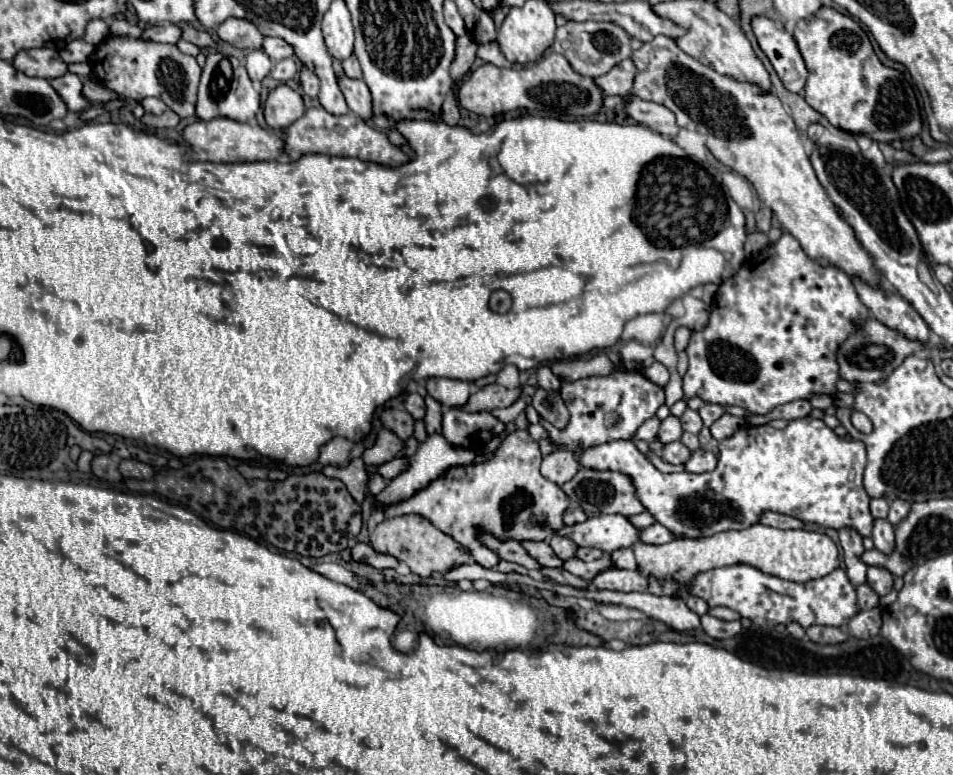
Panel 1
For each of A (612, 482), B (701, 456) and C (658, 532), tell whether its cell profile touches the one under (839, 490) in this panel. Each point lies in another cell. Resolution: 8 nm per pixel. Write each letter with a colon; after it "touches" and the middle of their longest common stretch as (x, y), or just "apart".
A: touches (611, 470)
B: touches (704, 472)
C: touches (670, 530)

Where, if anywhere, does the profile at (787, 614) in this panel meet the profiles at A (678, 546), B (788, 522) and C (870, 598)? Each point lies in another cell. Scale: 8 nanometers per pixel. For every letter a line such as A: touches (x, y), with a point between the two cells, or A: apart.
A: touches (758, 570)
B: apart
C: touches (857, 599)

